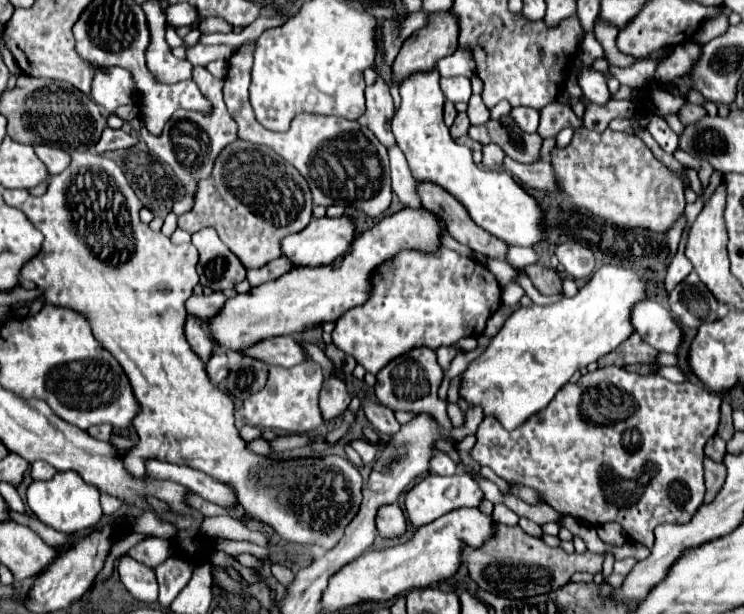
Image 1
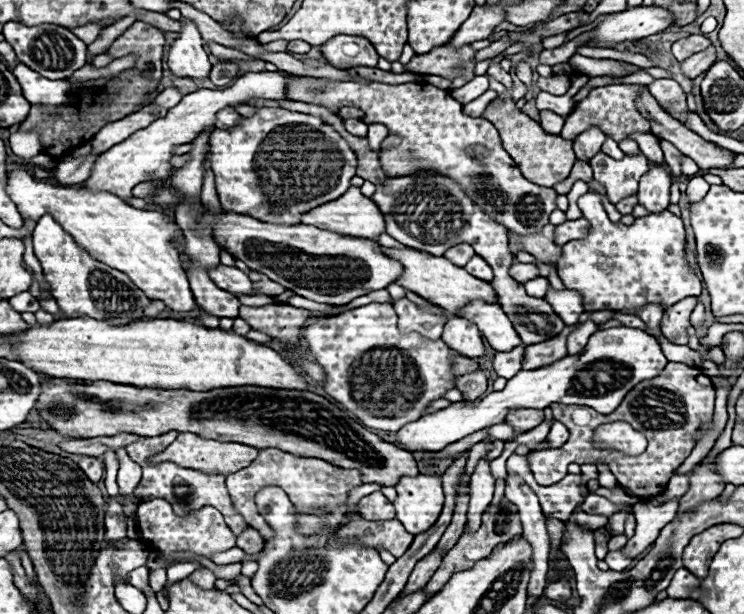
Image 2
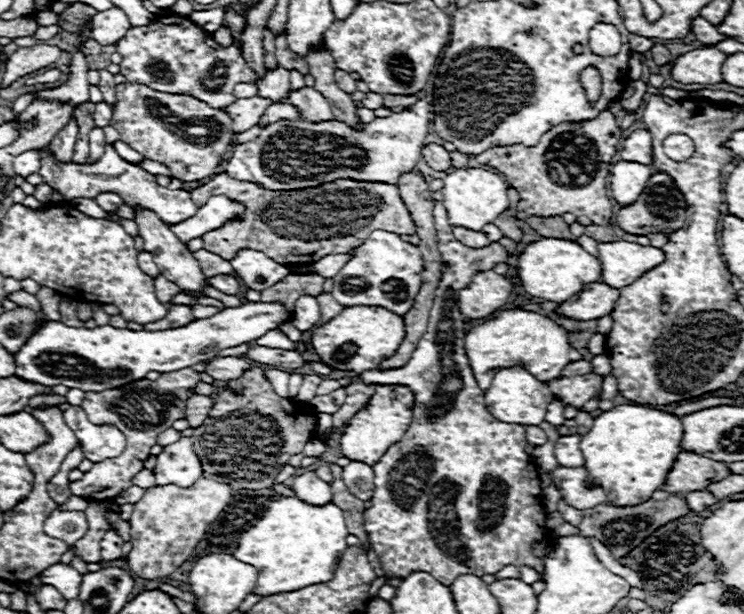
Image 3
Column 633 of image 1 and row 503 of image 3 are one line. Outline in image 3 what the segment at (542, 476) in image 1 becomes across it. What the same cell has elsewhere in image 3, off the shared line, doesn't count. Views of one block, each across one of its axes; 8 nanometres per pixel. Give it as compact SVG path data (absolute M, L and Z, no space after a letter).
M442 204L434 206L434 224L438 236L438 252L446 270L436 288L430 310L428 330L420 338L412 358L402 368L368 370L358 374L364 384L406 384L416 394L414 420L400 442L390 446L374 464L372 508L364 512L364 530L376 552L386 576L406 578L412 572L430 572L438 582L450 586L458 574L496 574L504 566L534 566L540 576L544 562L534 558L530 544L534 540L550 540L546 512L540 504L540 474L524 452L526 432L518 424L496 420L484 406L484 392L478 388L464 350L466 322L458 310L458 290L470 284L470 278L482 270L492 270L498 262L506 262L508 254L492 242L484 248L468 248L450 234L448 214Z

